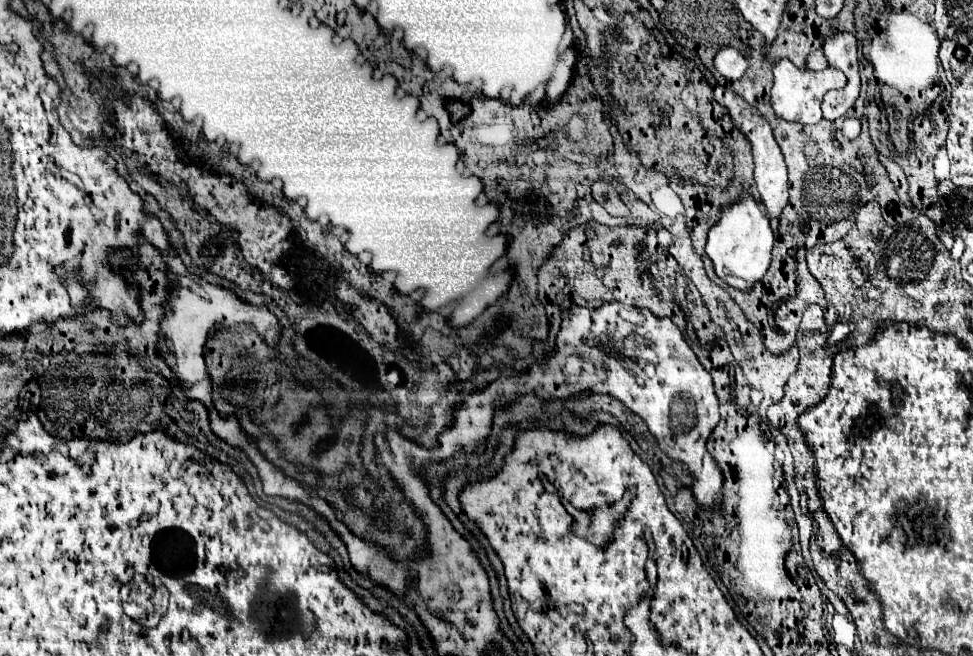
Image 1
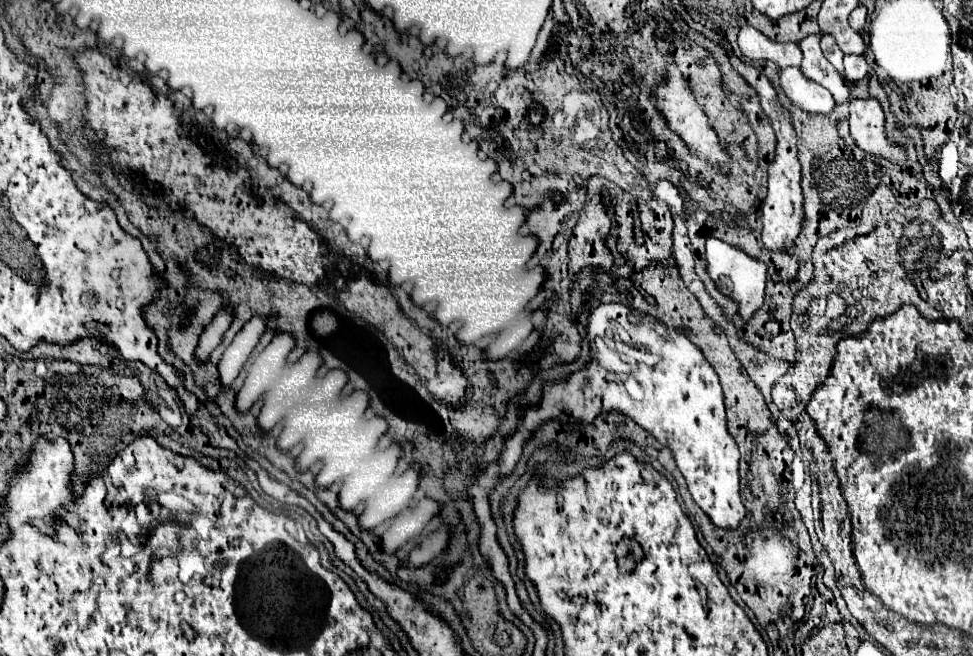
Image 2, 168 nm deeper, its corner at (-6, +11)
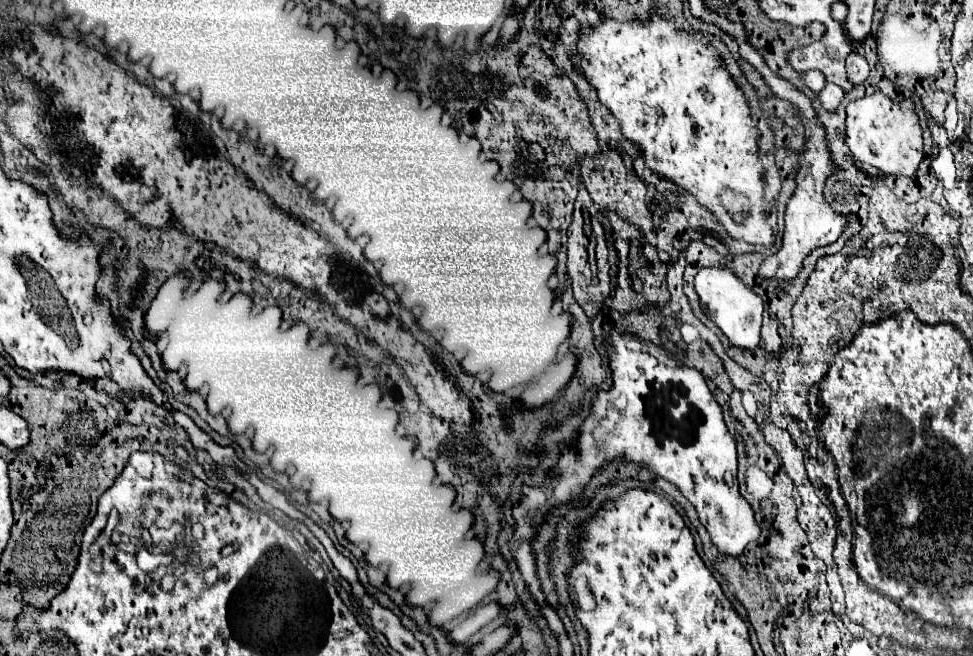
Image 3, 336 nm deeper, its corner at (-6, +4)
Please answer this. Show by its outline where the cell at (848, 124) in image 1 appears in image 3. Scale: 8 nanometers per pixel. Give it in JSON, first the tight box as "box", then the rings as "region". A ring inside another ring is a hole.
{"box":[845,92,923,176],"region":[[[875,92],[851,102],[847,106],[845,142],[849,144],[857,160],[867,162],[887,174],[911,176],[923,160],[923,134],[919,126],[919,116],[915,112],[913,100],[909,98],[895,102],[883,92]]]}

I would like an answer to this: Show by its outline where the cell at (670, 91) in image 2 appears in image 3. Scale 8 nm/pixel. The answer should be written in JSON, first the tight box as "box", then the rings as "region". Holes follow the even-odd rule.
{"box":[571,6,775,246],"region":[[[653,6],[647,22],[641,22],[639,18],[619,22],[601,16],[599,26],[581,26],[577,54],[573,54],[571,60],[589,80],[589,84],[593,84],[599,102],[617,118],[621,134],[641,150],[645,166],[653,174],[691,192],[703,208],[715,214],[717,222],[733,240],[743,240],[757,246],[771,246],[775,242],[763,210],[765,166],[759,158],[759,128],[751,118],[745,94],[735,84],[735,78],[729,74],[723,56],[713,44],[697,40],[687,30],[679,30],[673,18],[659,16],[657,6]],[[725,188],[741,192],[749,198],[751,210],[743,224],[737,224],[719,202],[719,192]]]}

